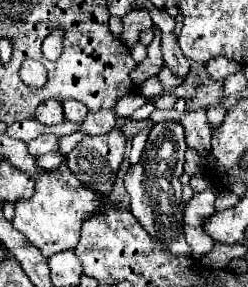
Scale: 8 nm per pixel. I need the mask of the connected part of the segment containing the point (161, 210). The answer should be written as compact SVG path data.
M159 122L151 128L149 132L149 138L147 138L147 144L145 144L145 150L141 154L141 160L137 164L133 164L129 168L129 172L125 174L125 188L131 196L131 214L137 218L137 222L145 228L145 232L159 240L159 236L165 236L165 248L173 254L179 254L179 256L189 256L191 254L191 248L185 240L185 234L183 234L183 212L181 212L181 182L179 182L179 176L183 174L183 152L187 150L185 146L185 138L183 138L183 126L179 122Z

